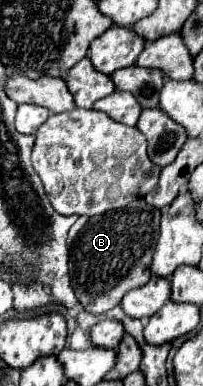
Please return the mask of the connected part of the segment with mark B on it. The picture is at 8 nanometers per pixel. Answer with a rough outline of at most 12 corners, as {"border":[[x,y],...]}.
{"border":[[144,200],[92,216],[70,280],[106,314],[150,280],[160,210]]}

